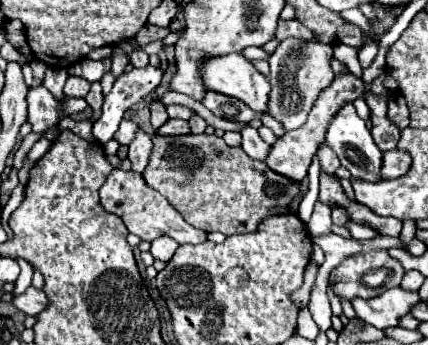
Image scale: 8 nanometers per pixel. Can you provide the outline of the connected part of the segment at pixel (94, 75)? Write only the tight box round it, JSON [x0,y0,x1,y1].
[68,57,112,82]

